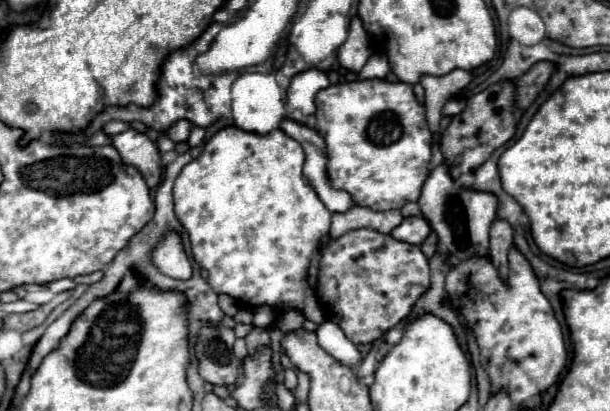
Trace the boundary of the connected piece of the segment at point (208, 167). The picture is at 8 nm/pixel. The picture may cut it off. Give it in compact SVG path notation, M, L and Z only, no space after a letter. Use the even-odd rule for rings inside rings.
M228 126L228 128L222 128L220 132L216 132L204 144L202 156L198 156L190 164L186 164L186 168L182 168L178 180L174 182L174 212L176 212L176 218L180 220L180 224L184 226L184 230L188 232L194 260L202 268L208 270L208 274L210 274L208 276L208 284L214 288L216 294L228 294L238 304L250 306L250 308L270 306L270 308L276 308L276 310L282 310L282 312L284 310L298 310L298 312L304 310L310 258L318 250L320 240L328 234L328 230L330 230L330 216L332 214L320 202L320 198L316 196L312 186L302 178L302 166L304 166L304 150L302 150L302 146L296 140L292 140L290 136L286 136L282 130L274 130L274 132L266 134L266 136L260 136L260 134L254 134L254 132L244 132L244 130L236 128L236 126Z

